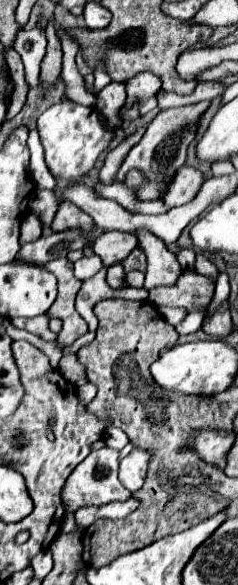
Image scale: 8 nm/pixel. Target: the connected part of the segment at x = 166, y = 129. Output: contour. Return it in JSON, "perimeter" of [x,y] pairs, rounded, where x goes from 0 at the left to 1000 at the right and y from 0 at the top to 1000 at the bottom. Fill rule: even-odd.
{"perimeter":[[[840,173],[824,179],[790,179],[790,183],[748,183],[748,186],[706,186],[706,190],[672,190],[639,210],[622,214],[597,241],[580,248],[563,248],[546,255],[546,262],[529,265],[496,299],[487,299],[487,309],[521,309],[529,296],[563,285],[613,292],[622,299],[622,313],[580,323],[580,337],[588,340],[672,340],[672,333],[689,330],[706,309],[723,306],[723,299],[739,296],[748,285],[773,282],[773,272],[782,272],[782,255],[798,248],[798,241],[815,238],[824,231],[824,217],[832,217],[832,203],[840,197],[874,186],[882,173]]]}

